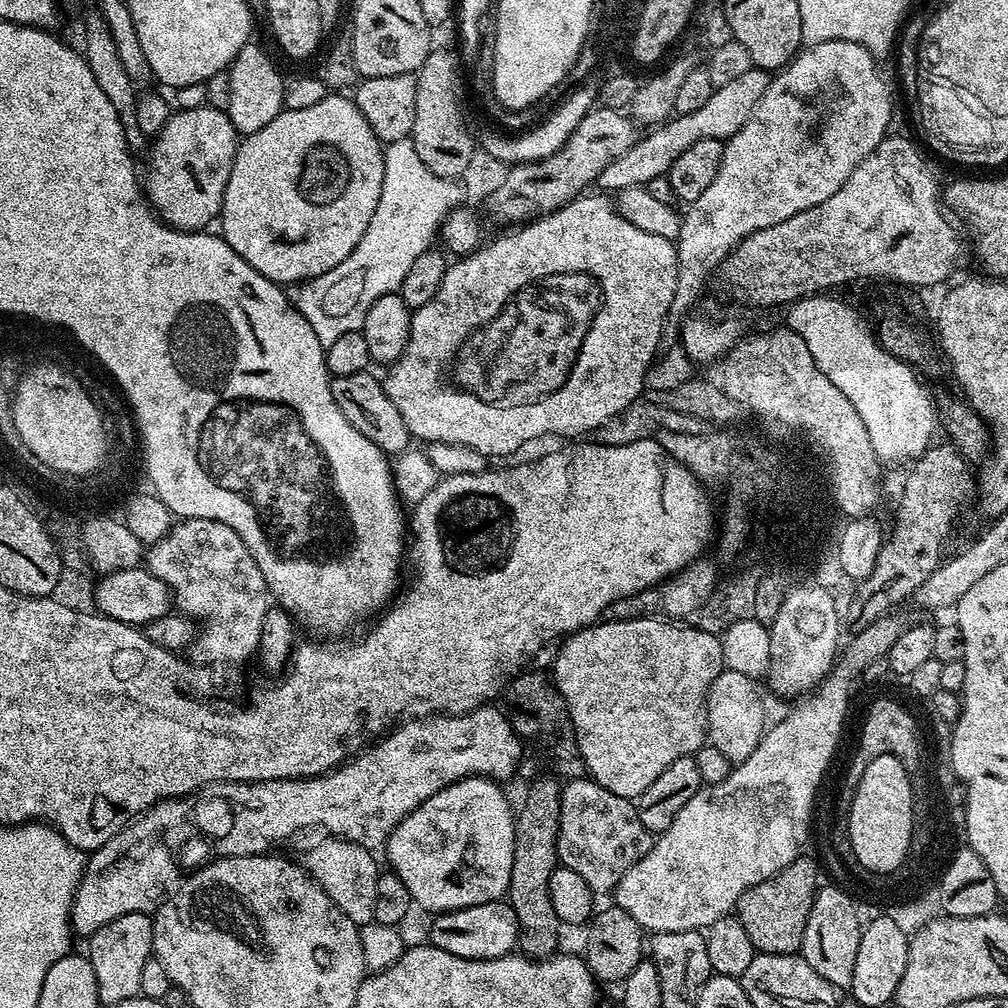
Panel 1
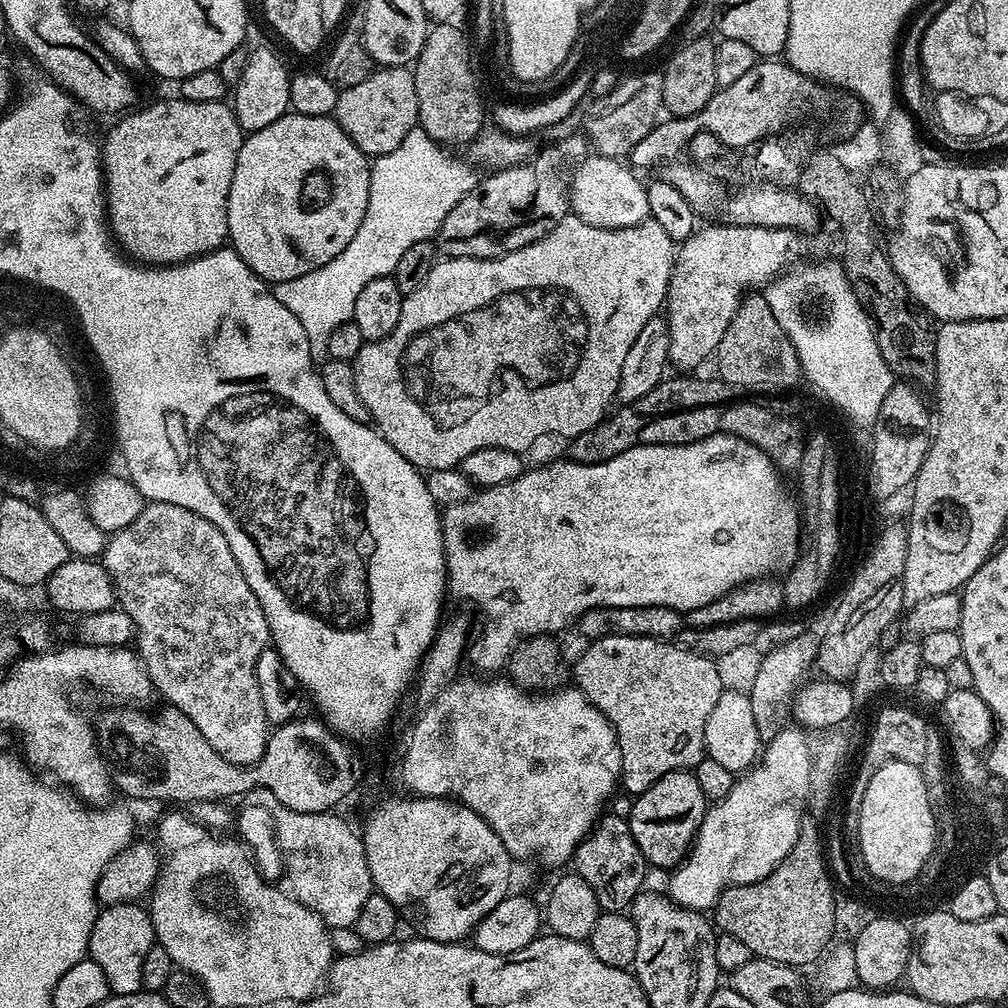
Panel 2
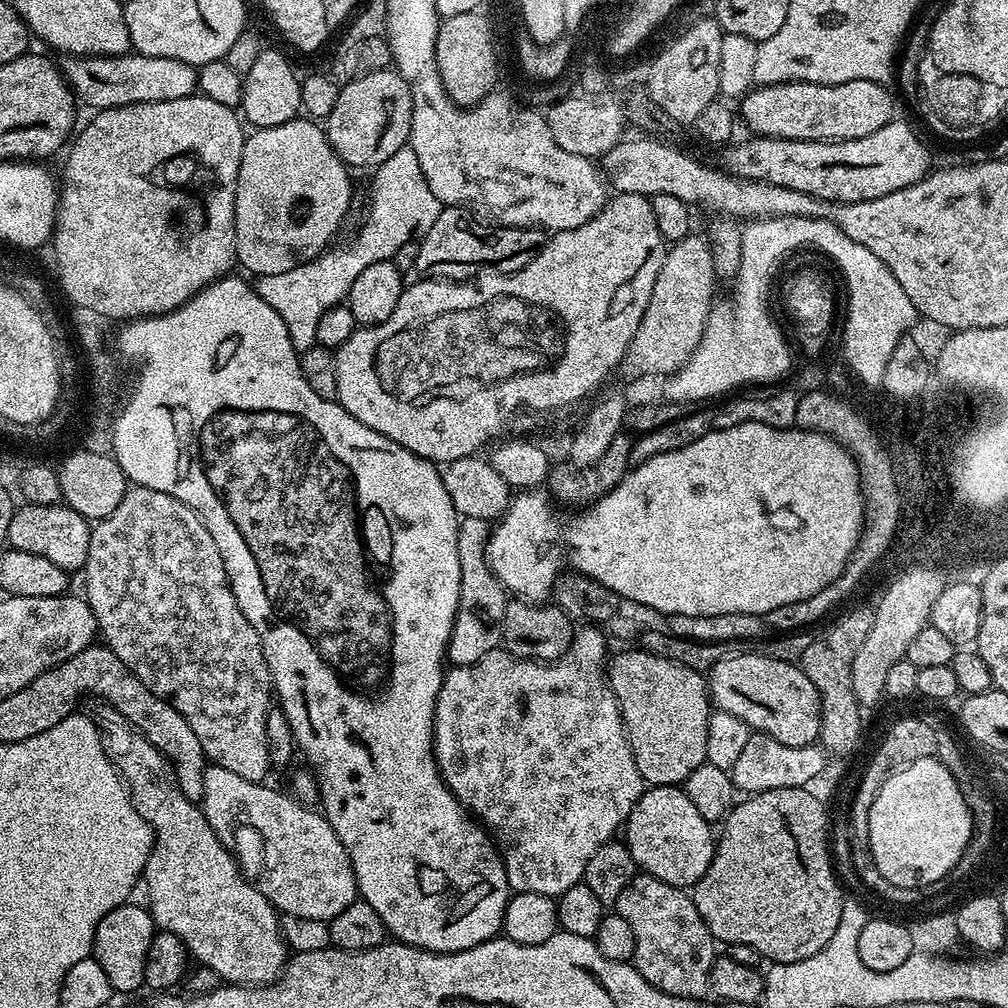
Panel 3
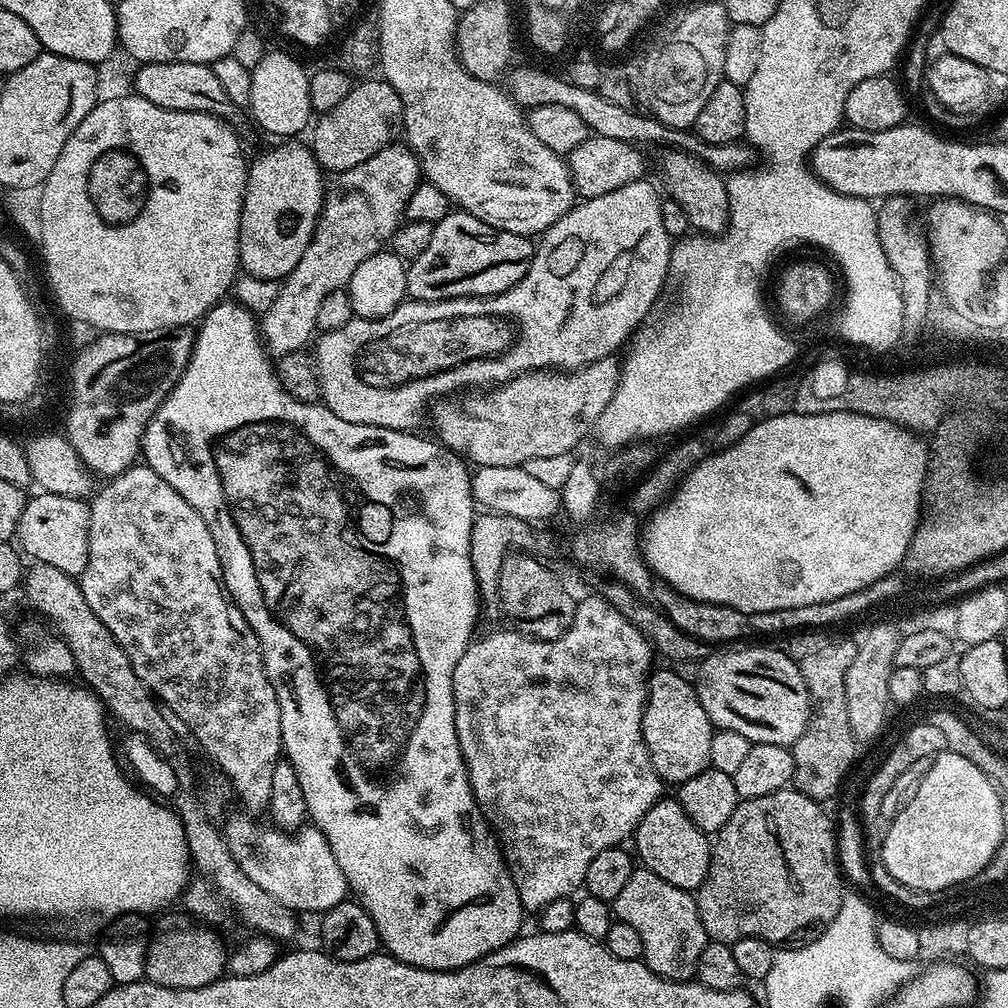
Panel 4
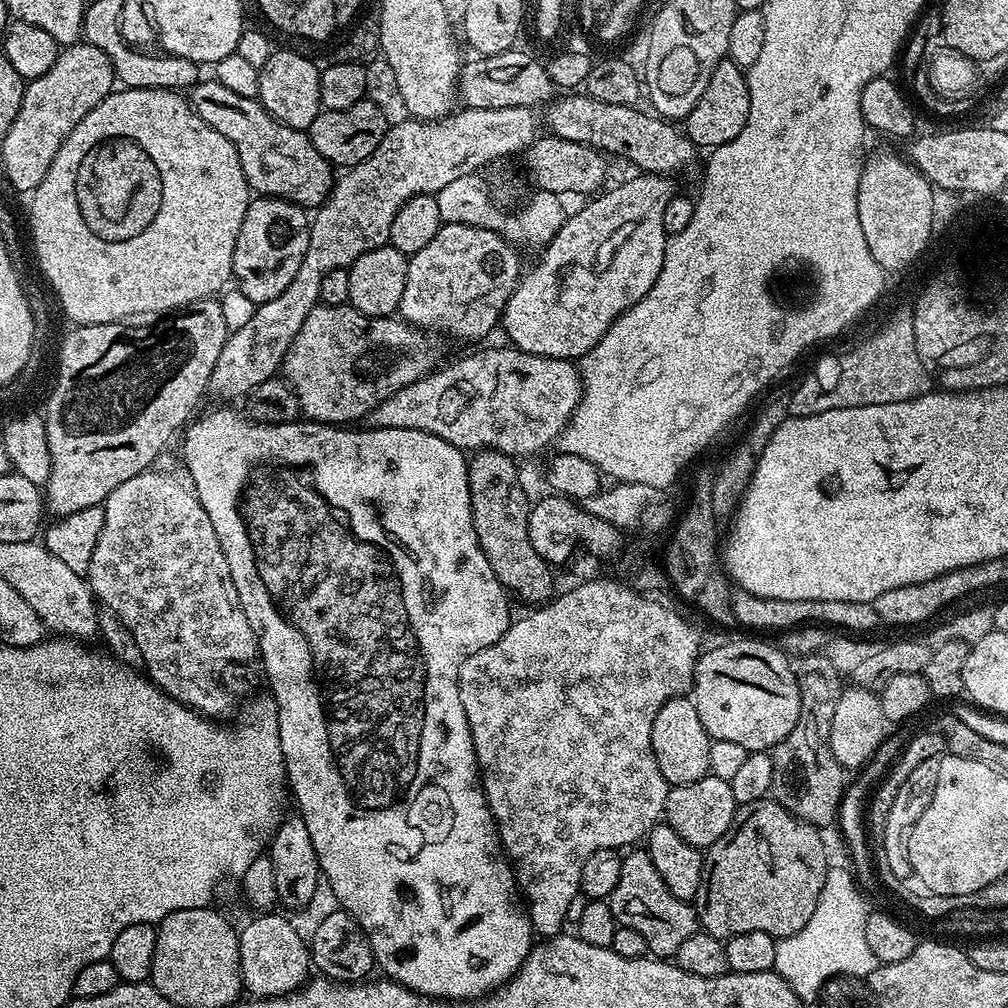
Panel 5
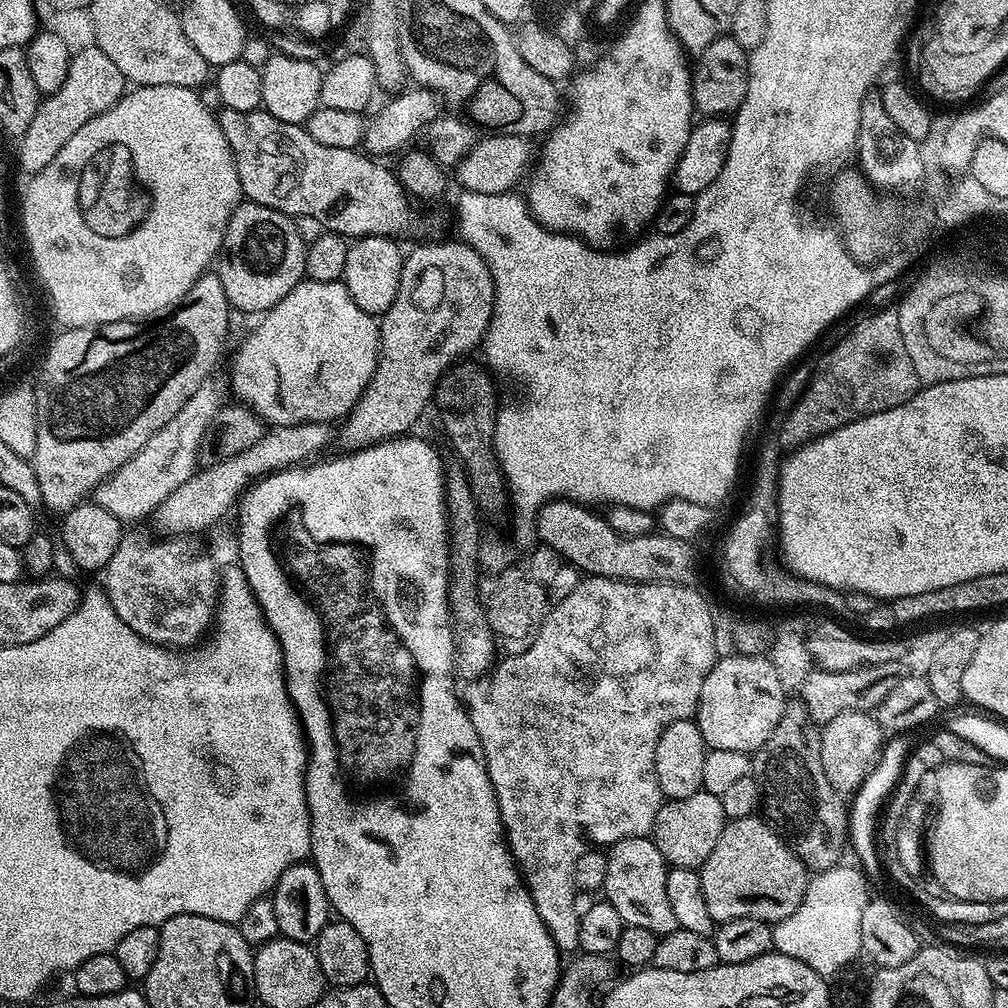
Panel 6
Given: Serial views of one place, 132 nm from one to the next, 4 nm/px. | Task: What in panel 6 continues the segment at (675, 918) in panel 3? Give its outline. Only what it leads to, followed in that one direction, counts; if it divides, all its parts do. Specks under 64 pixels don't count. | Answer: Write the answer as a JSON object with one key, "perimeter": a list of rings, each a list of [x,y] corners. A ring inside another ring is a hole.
{"perimeter":[[[648,836],[622,838],[607,849],[606,882],[603,899],[623,918],[625,924],[642,926],[654,935],[670,934],[678,926],[674,910],[666,898],[666,874],[669,864],[662,858],[662,850]]]}

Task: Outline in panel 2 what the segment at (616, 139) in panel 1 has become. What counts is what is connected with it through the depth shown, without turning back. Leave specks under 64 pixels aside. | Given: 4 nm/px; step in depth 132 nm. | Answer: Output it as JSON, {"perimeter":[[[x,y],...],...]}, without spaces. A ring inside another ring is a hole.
{"perimeter":[[[583,135],[568,136],[561,144],[553,148],[544,148],[521,160],[518,164],[512,164],[508,168],[493,171],[492,176],[481,179],[474,190],[464,193],[462,202],[446,214],[442,222],[438,236],[439,239],[448,240],[444,244],[445,253],[448,256],[473,256],[489,260],[500,258],[510,254],[514,250],[522,250],[522,246],[538,244],[542,238],[550,234],[550,230],[561,227],[570,216],[570,173],[574,165],[581,158],[587,157],[590,145]]]}

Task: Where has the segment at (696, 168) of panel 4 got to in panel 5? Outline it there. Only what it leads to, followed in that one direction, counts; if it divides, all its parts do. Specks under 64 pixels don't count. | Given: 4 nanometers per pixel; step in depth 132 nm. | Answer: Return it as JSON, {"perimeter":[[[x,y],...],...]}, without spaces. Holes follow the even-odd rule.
{"perimeter":[[[587,94],[565,96],[568,96],[565,100],[556,98],[547,105],[546,128],[551,135],[599,148],[609,157],[621,156],[622,159],[637,164],[641,173],[653,176],[675,177],[675,172],[686,171],[696,160],[697,146],[675,123],[662,116],[648,110],[639,112],[639,107],[627,103],[598,101]]]}

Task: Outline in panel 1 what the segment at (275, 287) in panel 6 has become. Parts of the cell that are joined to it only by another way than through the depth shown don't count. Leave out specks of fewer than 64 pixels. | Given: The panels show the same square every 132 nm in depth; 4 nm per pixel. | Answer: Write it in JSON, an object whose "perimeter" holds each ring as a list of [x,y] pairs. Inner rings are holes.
{"perimeter":[[[329,94],[315,106],[307,110],[290,110],[284,108],[271,120],[262,126],[262,130],[247,133],[237,143],[234,166],[230,170],[230,182],[226,182],[226,194],[220,207],[218,217],[219,231],[225,242],[235,250],[248,265],[258,274],[281,286],[296,286],[305,280],[313,280],[318,274],[326,274],[326,270],[334,270],[342,258],[346,258],[362,242],[362,234],[366,234],[366,226],[370,226],[370,218],[374,218],[374,210],[378,206],[378,198],[382,194],[382,178],[384,177],[384,148],[381,140],[370,130],[370,122],[362,118],[362,110],[358,110],[355,99],[348,100],[344,94]]]}

